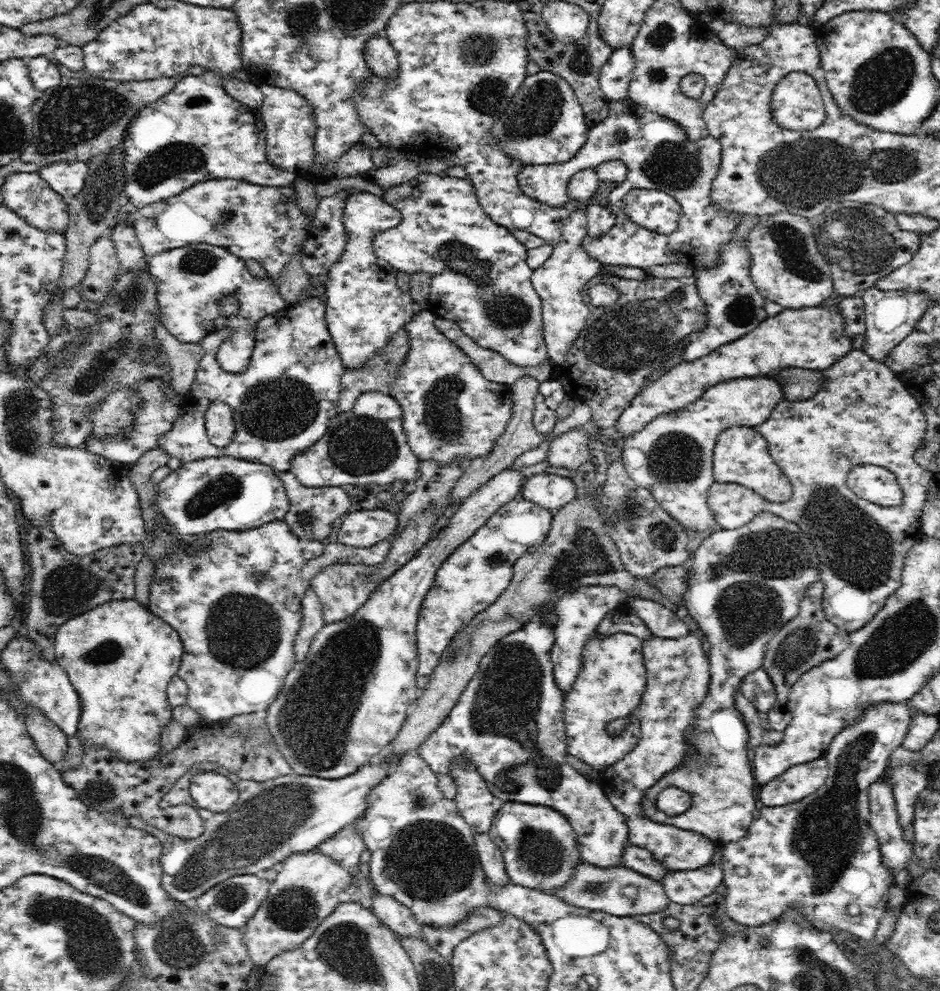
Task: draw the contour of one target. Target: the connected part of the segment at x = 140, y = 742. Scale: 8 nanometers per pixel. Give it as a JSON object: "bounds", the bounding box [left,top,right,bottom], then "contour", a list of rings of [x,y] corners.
{"bounds":[53,598,184,762],"contour":[[[134,598],[131,600],[110,600],[110,602],[94,608],[93,611],[71,618],[62,624],[56,632],[53,646],[55,648],[55,660],[66,671],[82,702],[82,716],[77,724],[77,735],[81,740],[81,744],[85,744],[85,746],[94,746],[94,744],[95,746],[103,746],[103,748],[110,750],[114,756],[119,756],[122,760],[127,760],[128,762],[150,760],[152,756],[156,756],[161,748],[160,734],[162,734],[164,726],[173,719],[173,707],[168,702],[166,690],[170,679],[177,674],[184,651],[179,633],[167,622],[154,615],[148,607],[139,604]]]}

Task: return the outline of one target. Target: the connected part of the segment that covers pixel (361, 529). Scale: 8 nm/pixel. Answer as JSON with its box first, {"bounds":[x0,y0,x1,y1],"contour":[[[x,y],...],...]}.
{"bounds":[337,505,398,548],"contour":[[[381,505],[378,508],[362,508],[349,513],[342,520],[337,541],[351,547],[370,548],[373,544],[394,535],[398,517]]]}

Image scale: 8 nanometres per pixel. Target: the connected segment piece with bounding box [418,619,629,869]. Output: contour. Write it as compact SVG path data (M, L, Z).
M539 619L526 622L526 624L522 625L522 628L502 638L481 658L478 672L476 672L472 680L468 683L468 686L463 690L456 706L454 706L454 709L450 712L446 720L439 727L436 727L436 730L430 736L427 736L427 739L419 746L419 755L436 773L439 789L447 799L454 799L457 793L456 783L451 775L451 764L458 757L466 757L470 763L474 763L474 767L482 775L493 795L503 800L504 803L506 801L518 801L524 804L542 804L561 812L570 821L576 833L581 860L607 869L608 867L615 867L620 864L622 854L624 854L624 848L626 848L626 843L629 840L629 828L626 824L625 816L614 808L606 793L601 789L598 780L592 780L590 777L582 775L565 759L569 752L567 751L567 734L565 731L564 696L562 696L562 691L558 689L558 685L556 685L556 681L554 680L553 664L551 661L551 650L555 640L555 627Z

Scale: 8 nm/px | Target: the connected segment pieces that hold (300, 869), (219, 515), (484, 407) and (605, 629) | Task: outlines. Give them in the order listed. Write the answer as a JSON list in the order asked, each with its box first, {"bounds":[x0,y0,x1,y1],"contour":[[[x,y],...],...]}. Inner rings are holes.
[{"bounds":[243,851,350,969],"contour":[[[306,851],[290,855],[282,871],[269,883],[269,892],[243,929],[244,943],[254,966],[260,969],[280,951],[296,949],[312,936],[316,927],[338,906],[338,894],[350,886],[350,870],[340,867],[330,855]]]},{"bounds":[154,456,289,538],"contour":[[[210,456],[182,463],[181,467],[158,483],[154,507],[158,509],[158,514],[166,517],[170,527],[174,527],[180,537],[189,538],[218,530],[260,528],[269,522],[282,520],[289,511],[289,502],[283,480],[271,465],[234,456]]]},{"bounds":[389,308,513,466],"contour":[[[424,308],[405,324],[410,337],[410,352],[405,365],[402,365],[400,376],[391,384],[389,394],[398,399],[402,407],[402,426],[414,455],[421,461],[432,459],[446,466],[460,459],[477,459],[493,449],[511,419],[513,389],[509,384],[484,378],[470,357],[436,328],[436,319],[432,311]]]},{"bounds":[595,603,653,642],"contour":[[[628,603],[610,610],[595,631],[600,635],[598,638],[612,637],[618,633],[636,636],[643,642],[653,638],[646,623],[635,614]]]}]

